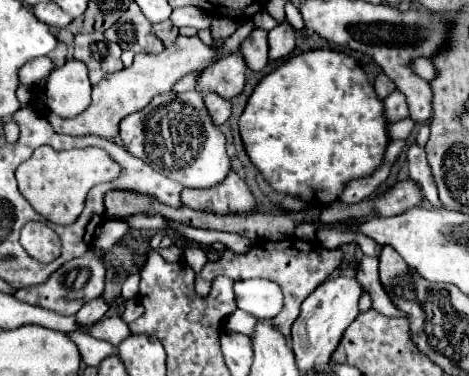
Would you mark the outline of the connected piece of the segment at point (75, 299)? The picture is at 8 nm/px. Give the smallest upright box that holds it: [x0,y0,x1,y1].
[37,250,105,316]

